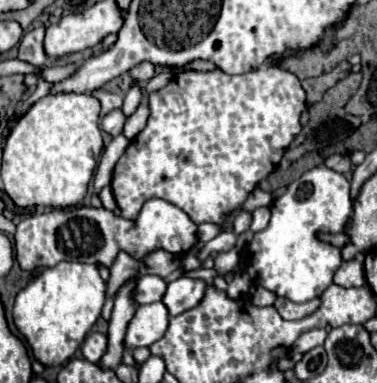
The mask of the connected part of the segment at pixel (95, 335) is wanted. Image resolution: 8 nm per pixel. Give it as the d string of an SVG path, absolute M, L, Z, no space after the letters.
M92 332L88 334L88 338L82 344L82 354L88 362L98 362L106 350L106 336L100 332Z

